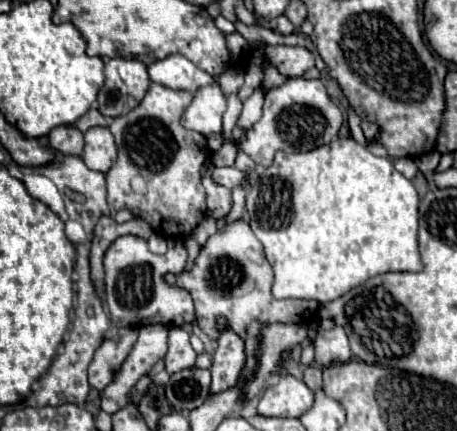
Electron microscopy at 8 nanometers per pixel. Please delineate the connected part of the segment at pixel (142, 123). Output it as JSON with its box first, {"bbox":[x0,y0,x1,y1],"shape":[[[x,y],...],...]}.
{"bbox":[105,83,211,237],"shape":[[[151,83],[141,105],[137,105],[131,113],[113,119],[109,127],[119,149],[117,161],[105,175],[109,207],[113,211],[129,209],[135,217],[147,221],[157,233],[167,233],[165,237],[185,237],[205,217],[205,189],[201,185],[199,169],[207,161],[207,157],[211,157],[211,151],[207,149],[207,141],[203,135],[187,131],[179,123],[191,99],[193,95],[189,91],[173,91],[165,85]]]}

